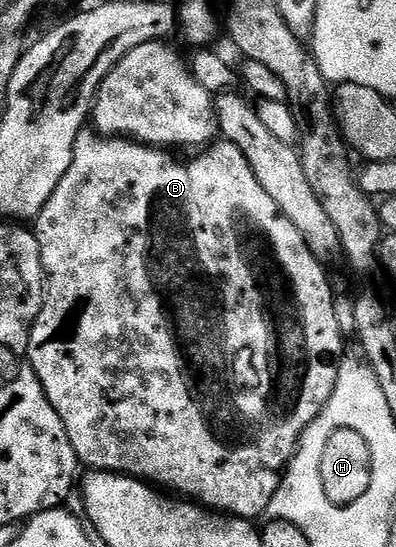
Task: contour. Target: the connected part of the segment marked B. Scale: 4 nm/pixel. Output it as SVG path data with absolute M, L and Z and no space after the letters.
M82 131L78 135L72 152L72 162L66 175L62 175L62 183L58 183L58 187L54 187L54 195L50 195L46 207L42 207L42 211L34 219L34 232L38 239L42 267L44 268L44 302L40 304L40 313L32 322L32 330L28 333L28 362L32 364L32 370L42 383L44 394L54 407L54 411L58 411L58 415L66 427L66 435L76 452L77 462L81 466L88 465L84 467L92 471L122 473L135 479L143 479L169 494L191 499L193 502L213 511L219 511L221 514L241 519L256 519L259 513L263 514L267 510L274 491L280 485L281 476L287 469L293 453L296 452L300 436L324 409L324 405L332 394L332 388L336 385L336 370L338 358L341 356L342 334L339 329L339 321L335 317L334 294L332 295L332 289L328 286L328 277L324 274L323 267L320 266L323 265L321 258L315 257L310 252L298 227L294 227L294 223L290 223L290 219L286 219L286 215L282 215L278 203L274 203L274 199L270 199L270 195L266 195L266 191L262 191L262 185L250 171L249 164L246 163L242 151L238 151L238 147L234 147L229 141L221 140L219 143L207 146L203 151L197 152L193 156L196 157L193 161L175 161L172 157L175 156L171 152L141 145L131 139L106 137L95 131Z

